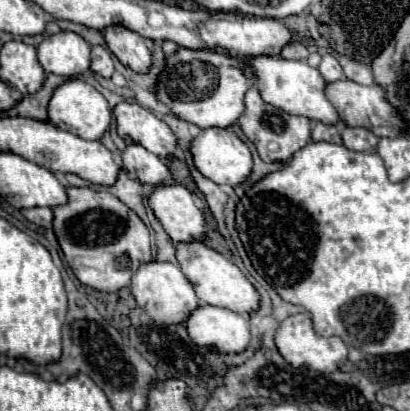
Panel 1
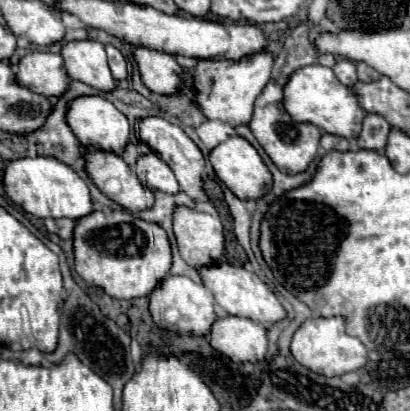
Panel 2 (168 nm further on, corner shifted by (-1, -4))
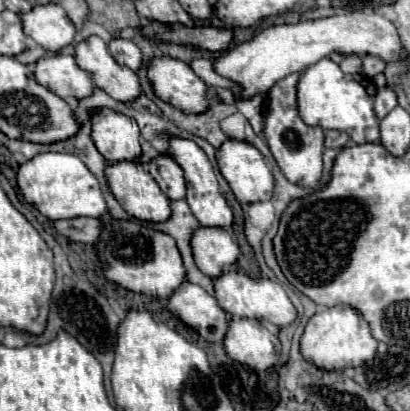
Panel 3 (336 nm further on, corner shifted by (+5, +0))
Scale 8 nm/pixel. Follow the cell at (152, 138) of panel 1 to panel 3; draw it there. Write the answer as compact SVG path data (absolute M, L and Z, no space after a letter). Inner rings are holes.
M170 135L168 137L168 153L184 171L184 179L186 179L186 201L192 209L192 213L196 215L196 219L200 221L200 225L206 227L226 227L232 225L232 209L228 207L226 199L220 193L214 169L206 157L206 153L192 141L192 139L184 139L184 137L176 137Z

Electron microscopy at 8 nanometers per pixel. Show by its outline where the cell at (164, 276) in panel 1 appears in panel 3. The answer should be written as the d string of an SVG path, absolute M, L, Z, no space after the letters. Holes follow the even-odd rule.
M188 281L182 283L182 287L178 287L178 291L168 297L166 309L174 313L182 323L196 329L206 341L220 343L226 335L230 317L200 285Z

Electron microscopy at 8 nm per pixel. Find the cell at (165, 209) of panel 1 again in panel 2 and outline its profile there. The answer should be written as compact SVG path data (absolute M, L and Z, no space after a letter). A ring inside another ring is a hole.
M178 207L174 211L174 235L188 265L202 269L224 261L224 227L216 215Z

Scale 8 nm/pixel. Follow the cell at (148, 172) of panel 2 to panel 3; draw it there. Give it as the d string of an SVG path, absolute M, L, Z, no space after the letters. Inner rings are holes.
M158 155L148 163L148 173L154 177L154 181L160 185L162 193L168 199L184 199L186 195L186 181L180 165L168 157L168 155Z

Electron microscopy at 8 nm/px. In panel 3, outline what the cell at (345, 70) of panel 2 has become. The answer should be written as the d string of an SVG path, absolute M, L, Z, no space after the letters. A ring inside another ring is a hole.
M348 55L348 57L344 57L342 59L342 63L340 63L340 67L342 67L342 71L346 71L348 75L356 75L358 71L360 71L360 57L358 55Z

